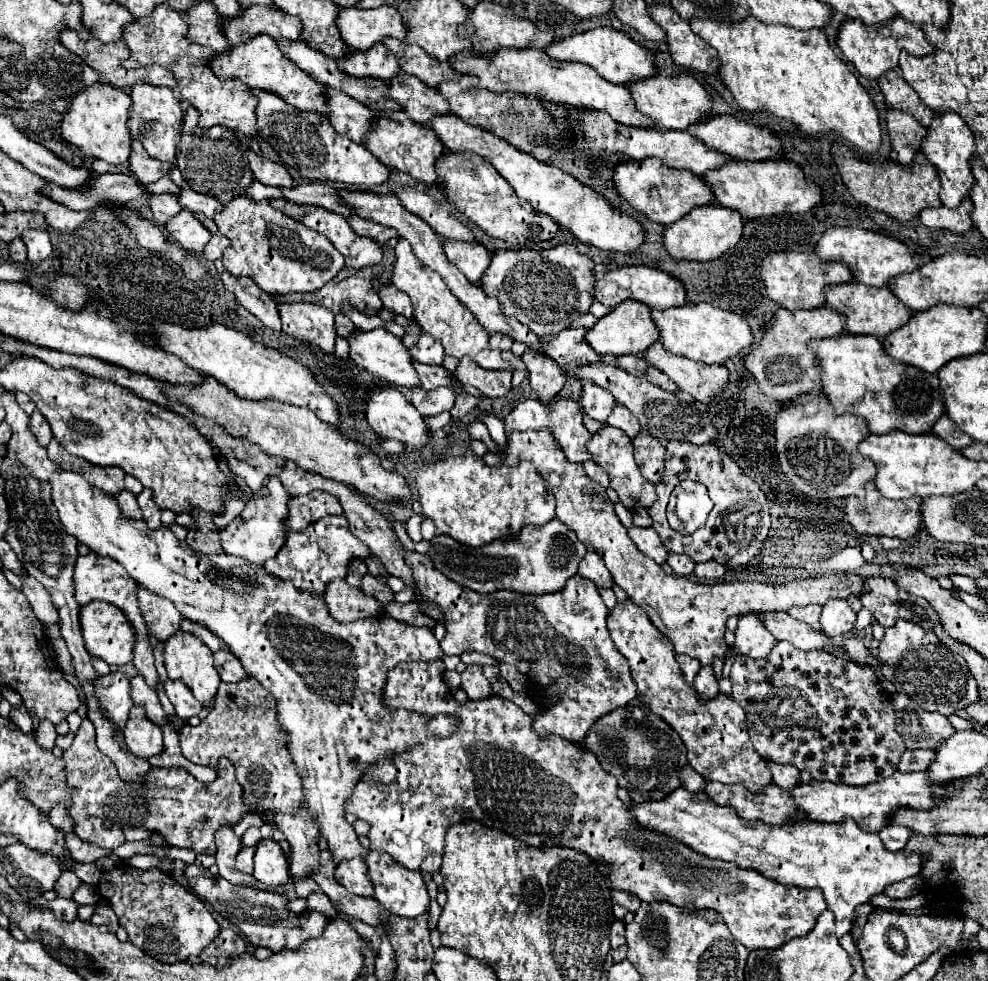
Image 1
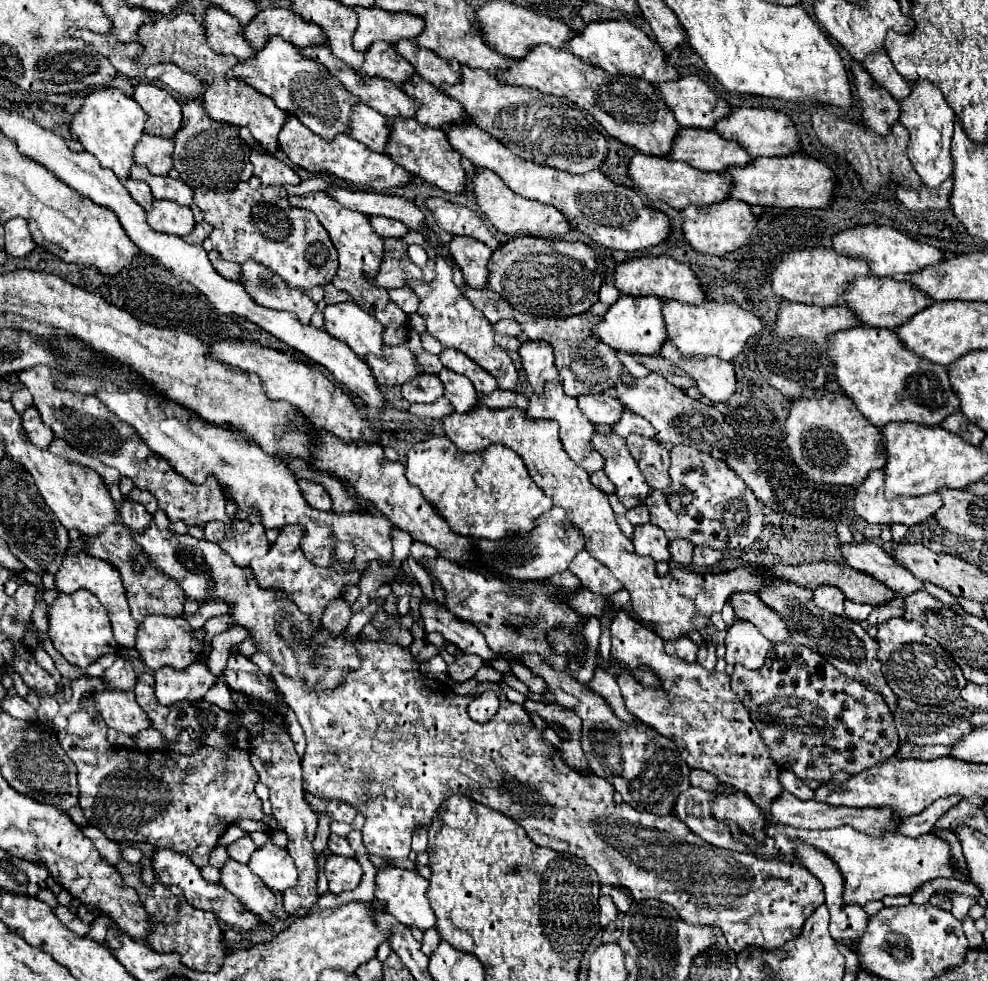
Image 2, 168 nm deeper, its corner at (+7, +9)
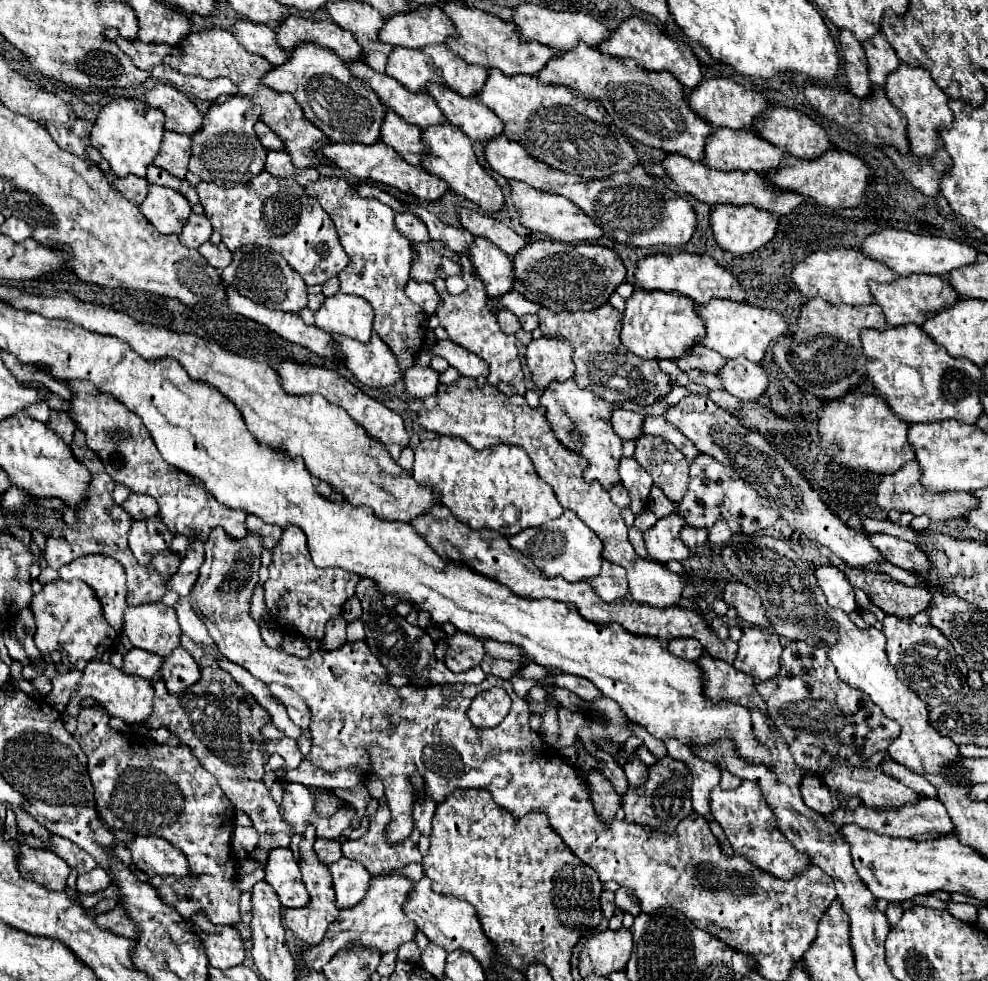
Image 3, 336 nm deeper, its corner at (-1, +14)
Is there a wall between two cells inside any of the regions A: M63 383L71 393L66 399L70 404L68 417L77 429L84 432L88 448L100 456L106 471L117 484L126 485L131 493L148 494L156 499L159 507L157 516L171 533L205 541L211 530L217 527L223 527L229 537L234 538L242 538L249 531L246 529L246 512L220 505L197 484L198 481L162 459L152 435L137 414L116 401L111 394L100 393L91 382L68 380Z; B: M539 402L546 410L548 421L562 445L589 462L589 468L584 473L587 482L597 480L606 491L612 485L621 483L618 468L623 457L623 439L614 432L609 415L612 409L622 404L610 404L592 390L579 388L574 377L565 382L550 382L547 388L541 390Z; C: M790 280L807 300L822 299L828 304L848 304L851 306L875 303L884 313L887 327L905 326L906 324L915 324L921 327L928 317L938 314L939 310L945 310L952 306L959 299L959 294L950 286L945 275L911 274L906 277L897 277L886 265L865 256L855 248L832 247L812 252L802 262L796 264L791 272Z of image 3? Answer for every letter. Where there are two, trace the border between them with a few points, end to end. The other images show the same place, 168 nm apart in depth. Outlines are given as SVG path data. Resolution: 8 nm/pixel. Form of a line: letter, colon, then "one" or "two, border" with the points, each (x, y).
A: one
B: one
C: two, border (896, 276), (889, 282), (873, 279), (867, 282), (873, 302)

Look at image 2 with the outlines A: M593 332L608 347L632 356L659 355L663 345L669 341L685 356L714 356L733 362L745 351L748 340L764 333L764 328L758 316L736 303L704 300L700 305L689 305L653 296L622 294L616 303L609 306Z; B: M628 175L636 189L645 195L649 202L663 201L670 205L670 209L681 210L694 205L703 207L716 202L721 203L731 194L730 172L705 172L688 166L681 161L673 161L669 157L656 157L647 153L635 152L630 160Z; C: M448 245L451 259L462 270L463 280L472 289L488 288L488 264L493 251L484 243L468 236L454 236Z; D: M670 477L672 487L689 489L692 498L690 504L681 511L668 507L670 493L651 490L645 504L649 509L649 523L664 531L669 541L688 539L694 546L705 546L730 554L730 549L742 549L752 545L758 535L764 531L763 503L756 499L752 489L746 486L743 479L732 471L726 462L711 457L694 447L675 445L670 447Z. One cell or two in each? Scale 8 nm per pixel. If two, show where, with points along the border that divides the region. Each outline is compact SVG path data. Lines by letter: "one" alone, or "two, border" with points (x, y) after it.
A: two, border (665, 300), (662, 305), (662, 314), (668, 340)
B: one
C: one
D: one

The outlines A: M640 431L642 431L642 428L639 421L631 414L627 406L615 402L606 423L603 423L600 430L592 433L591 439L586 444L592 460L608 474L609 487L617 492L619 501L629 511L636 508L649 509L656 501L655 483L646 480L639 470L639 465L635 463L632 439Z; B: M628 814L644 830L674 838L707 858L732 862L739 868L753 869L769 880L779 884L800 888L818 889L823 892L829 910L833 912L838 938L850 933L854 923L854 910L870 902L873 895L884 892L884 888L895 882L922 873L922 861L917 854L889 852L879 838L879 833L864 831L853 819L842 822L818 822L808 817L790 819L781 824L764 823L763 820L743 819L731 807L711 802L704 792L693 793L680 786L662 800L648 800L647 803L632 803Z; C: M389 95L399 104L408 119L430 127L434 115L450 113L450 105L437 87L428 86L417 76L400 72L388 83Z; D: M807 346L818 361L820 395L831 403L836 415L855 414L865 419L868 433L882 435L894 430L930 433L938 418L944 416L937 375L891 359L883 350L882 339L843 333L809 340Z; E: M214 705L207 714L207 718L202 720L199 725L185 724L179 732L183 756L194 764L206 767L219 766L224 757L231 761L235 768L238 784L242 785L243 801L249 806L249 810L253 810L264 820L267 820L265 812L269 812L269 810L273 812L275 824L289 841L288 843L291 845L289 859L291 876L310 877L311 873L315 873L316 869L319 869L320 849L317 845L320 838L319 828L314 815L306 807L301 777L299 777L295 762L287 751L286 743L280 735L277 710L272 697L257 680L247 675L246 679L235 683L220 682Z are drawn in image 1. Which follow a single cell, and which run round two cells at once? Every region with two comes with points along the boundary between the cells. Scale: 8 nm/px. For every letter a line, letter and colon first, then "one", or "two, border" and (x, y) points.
A: two, border (605, 423), (618, 427), (631, 439)
B: one
C: one
D: one
E: one

